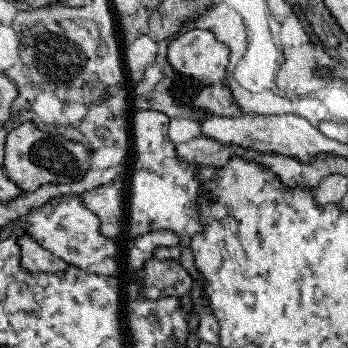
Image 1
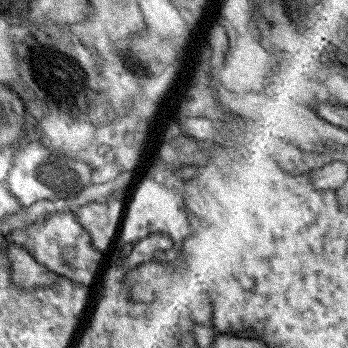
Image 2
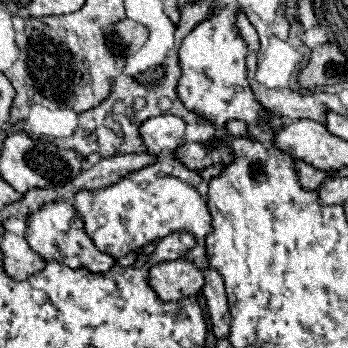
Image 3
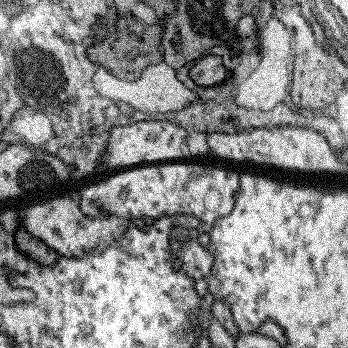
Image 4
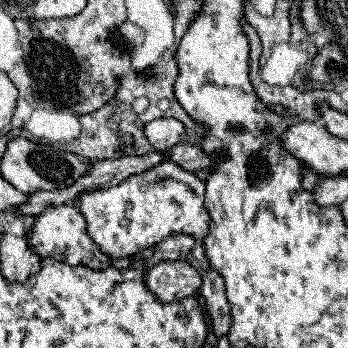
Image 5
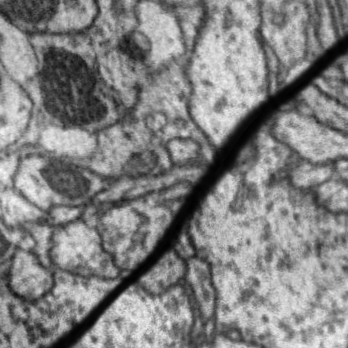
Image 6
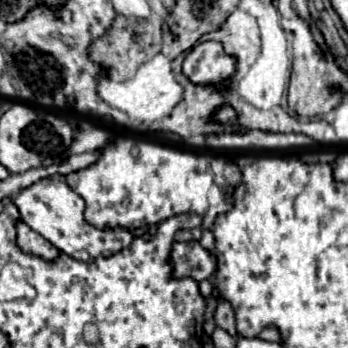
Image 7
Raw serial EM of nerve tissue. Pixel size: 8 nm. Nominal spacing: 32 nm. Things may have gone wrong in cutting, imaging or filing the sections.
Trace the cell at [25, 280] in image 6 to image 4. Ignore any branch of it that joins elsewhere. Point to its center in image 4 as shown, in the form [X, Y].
[26, 243]

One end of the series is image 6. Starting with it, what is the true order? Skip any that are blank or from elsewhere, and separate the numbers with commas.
6, 5, 3, 2, 1, 7, 4

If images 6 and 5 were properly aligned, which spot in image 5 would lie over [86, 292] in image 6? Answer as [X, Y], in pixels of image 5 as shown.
[73, 279]

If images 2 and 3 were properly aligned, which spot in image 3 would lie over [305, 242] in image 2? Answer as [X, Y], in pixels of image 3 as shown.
[316, 256]

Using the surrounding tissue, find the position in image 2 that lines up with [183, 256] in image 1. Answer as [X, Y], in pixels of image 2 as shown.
[176, 259]

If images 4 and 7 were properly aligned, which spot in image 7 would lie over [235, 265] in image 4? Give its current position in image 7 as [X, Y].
[239, 267]

